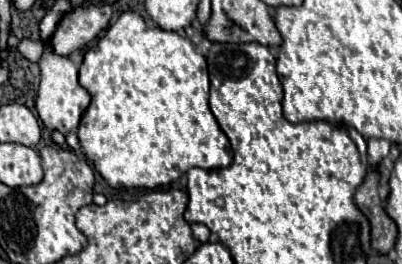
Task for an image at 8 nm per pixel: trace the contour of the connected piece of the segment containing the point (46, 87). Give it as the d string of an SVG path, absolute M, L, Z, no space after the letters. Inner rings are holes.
M45 45L43 57L39 61L39 69L41 69L41 83L39 83L39 91L35 99L37 113L49 129L57 129L63 135L67 135L79 125L83 111L89 107L91 95L77 81L77 65L69 57L55 55L49 45Z

